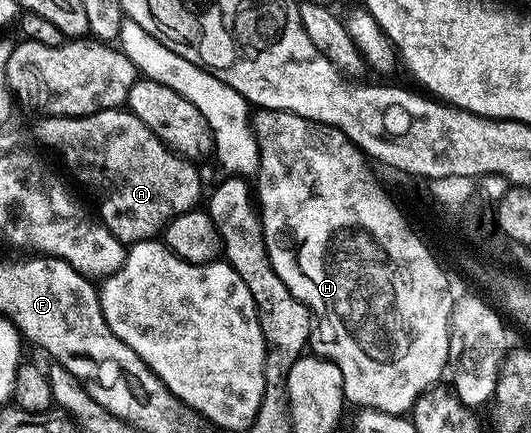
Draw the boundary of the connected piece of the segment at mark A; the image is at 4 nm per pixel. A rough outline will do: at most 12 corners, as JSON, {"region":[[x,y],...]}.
{"region":[[129,109],[46,116],[123,244],[195,209],[202,178]]}

